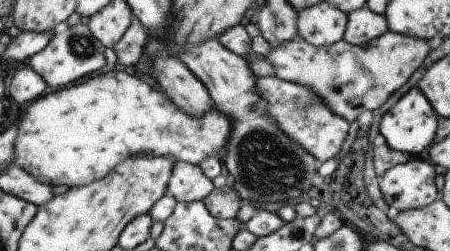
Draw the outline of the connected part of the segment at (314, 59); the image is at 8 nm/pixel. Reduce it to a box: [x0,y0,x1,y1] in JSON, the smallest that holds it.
[264,31,430,124]

